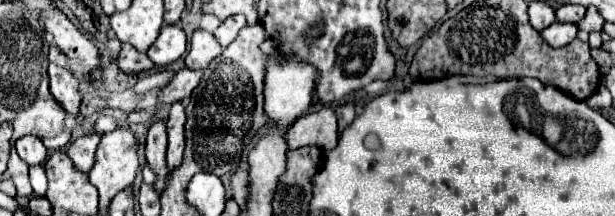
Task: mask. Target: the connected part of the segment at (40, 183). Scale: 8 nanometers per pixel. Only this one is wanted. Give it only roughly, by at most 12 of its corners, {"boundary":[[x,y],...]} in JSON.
{"boundary":[[30,166],[33,193],[45,196],[48,186],[45,168]]}

